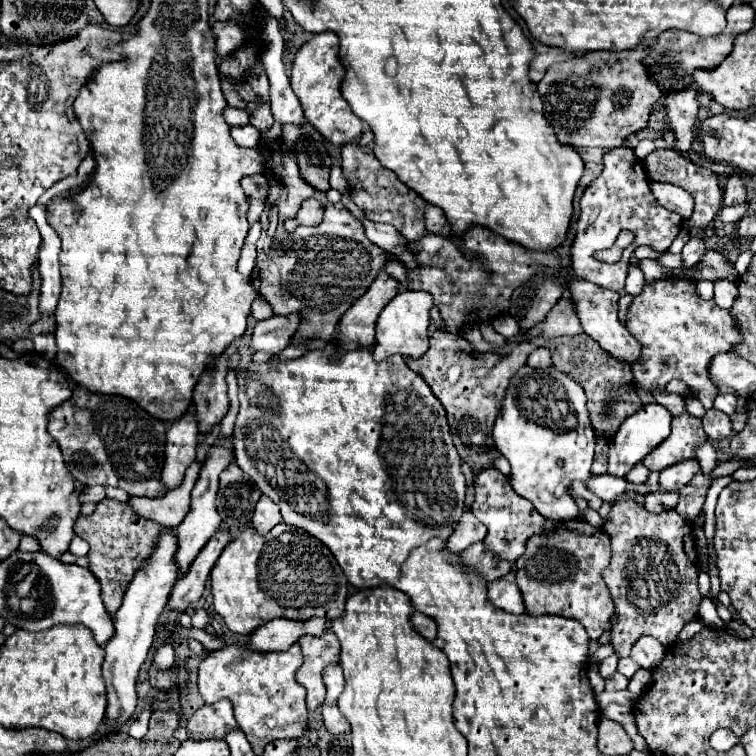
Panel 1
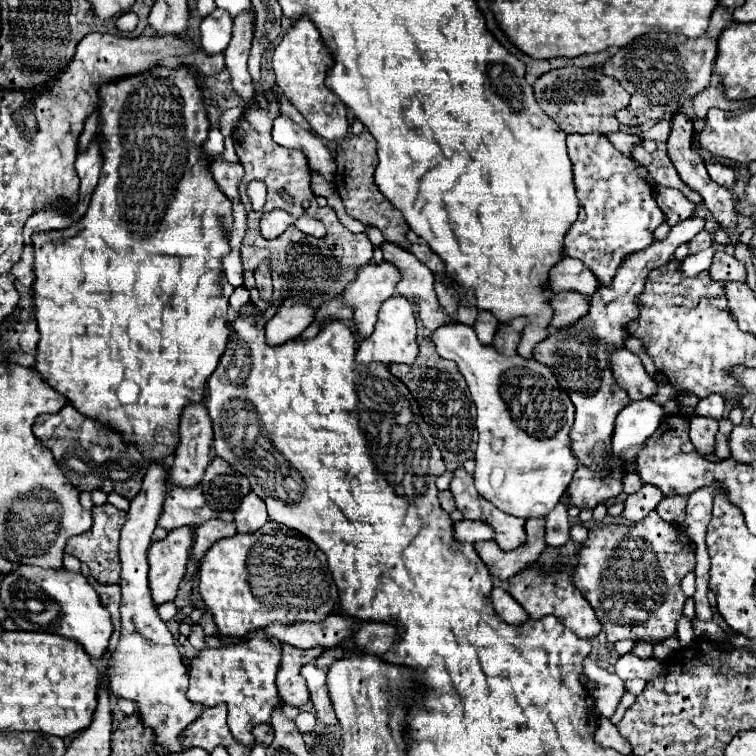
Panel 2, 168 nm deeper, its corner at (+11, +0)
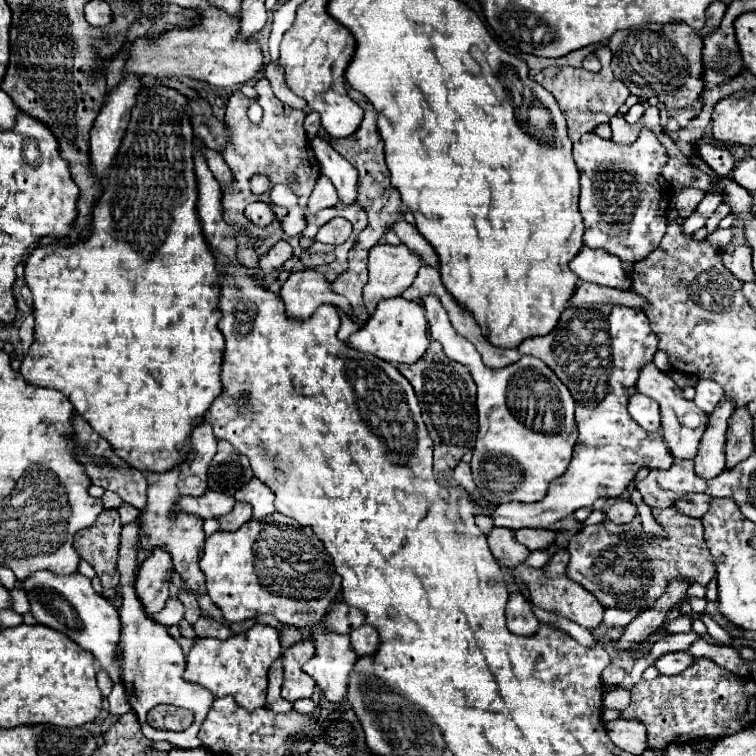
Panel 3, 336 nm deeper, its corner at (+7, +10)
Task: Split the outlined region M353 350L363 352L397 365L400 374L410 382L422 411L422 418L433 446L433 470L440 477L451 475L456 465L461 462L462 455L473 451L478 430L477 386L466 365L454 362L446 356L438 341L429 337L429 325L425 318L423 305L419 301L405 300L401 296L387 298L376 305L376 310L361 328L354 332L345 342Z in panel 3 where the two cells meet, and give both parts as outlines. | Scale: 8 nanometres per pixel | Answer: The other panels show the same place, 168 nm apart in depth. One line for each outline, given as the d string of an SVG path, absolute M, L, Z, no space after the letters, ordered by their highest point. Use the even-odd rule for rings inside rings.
M401 296L387 298L376 305L376 310L361 328L345 342L353 350L380 358L393 365L410 365L424 357L430 345L429 325L423 305L419 301L405 300Z
M431 339L430 345L420 361L410 365L397 365L400 374L410 382L415 390L416 397L422 411L422 418L433 446L433 470L440 477L451 475L456 465L461 462L462 455L468 451L473 451L478 430L477 413L477 386L471 376L471 372L466 365L454 362L446 356L443 347L438 341Z

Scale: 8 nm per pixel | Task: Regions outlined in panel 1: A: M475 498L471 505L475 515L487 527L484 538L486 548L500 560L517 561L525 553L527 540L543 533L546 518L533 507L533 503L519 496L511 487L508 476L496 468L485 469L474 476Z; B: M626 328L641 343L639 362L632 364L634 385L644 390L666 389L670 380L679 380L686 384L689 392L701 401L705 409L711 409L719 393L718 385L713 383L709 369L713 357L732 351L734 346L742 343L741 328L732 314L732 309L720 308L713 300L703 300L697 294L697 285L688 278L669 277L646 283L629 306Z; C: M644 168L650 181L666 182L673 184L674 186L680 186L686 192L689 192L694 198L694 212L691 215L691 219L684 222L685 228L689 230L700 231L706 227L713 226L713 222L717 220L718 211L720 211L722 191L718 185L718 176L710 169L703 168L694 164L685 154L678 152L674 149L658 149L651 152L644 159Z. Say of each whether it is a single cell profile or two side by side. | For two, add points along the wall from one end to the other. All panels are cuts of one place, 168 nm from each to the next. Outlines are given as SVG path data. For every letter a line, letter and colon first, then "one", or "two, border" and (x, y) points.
A: one
B: one
C: one

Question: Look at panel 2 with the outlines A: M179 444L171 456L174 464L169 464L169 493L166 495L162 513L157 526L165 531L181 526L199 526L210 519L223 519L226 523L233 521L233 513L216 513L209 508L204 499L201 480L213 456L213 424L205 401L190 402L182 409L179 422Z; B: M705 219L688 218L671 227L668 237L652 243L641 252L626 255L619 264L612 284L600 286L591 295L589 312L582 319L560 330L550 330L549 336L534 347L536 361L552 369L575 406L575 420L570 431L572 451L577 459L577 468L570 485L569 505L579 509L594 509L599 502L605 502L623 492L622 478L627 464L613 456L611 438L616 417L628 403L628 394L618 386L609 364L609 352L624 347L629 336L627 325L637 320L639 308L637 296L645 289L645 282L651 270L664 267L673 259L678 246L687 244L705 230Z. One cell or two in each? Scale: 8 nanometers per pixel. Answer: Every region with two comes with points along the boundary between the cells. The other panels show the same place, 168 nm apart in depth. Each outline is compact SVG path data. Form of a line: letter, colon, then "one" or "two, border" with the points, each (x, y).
A: two, border (170, 484), (185, 486), (200, 485)
B: one

